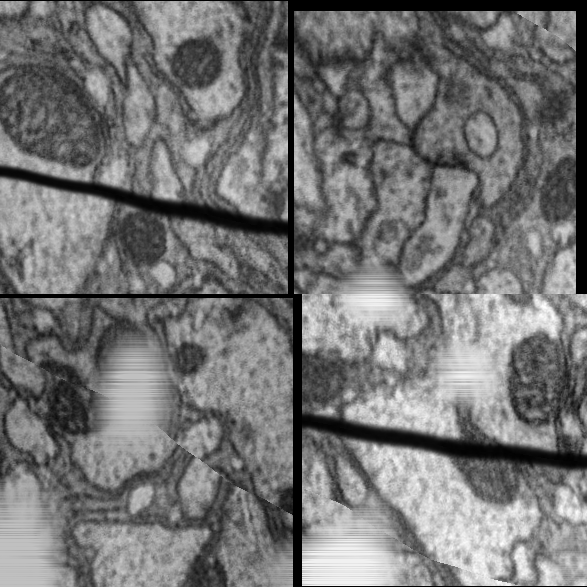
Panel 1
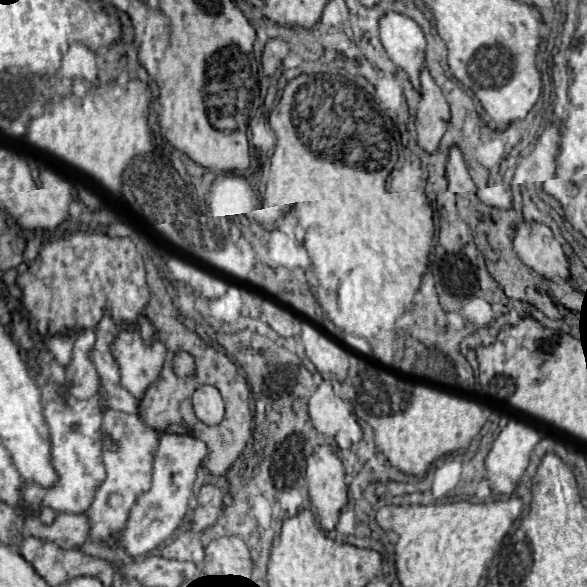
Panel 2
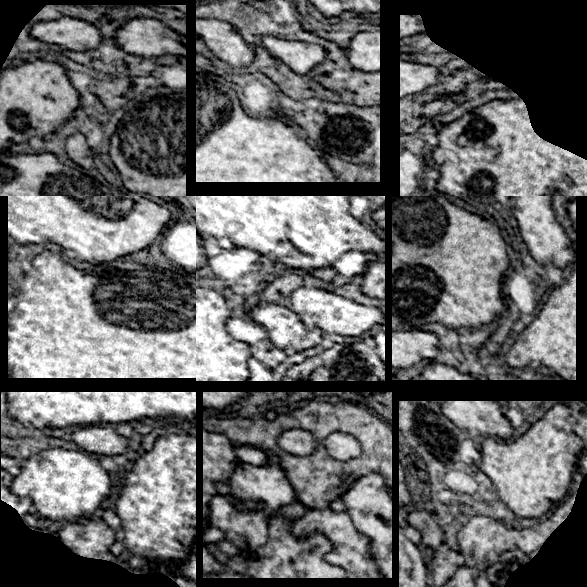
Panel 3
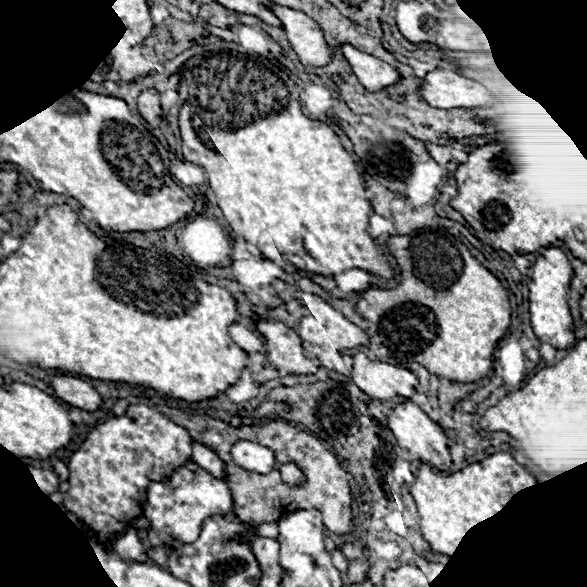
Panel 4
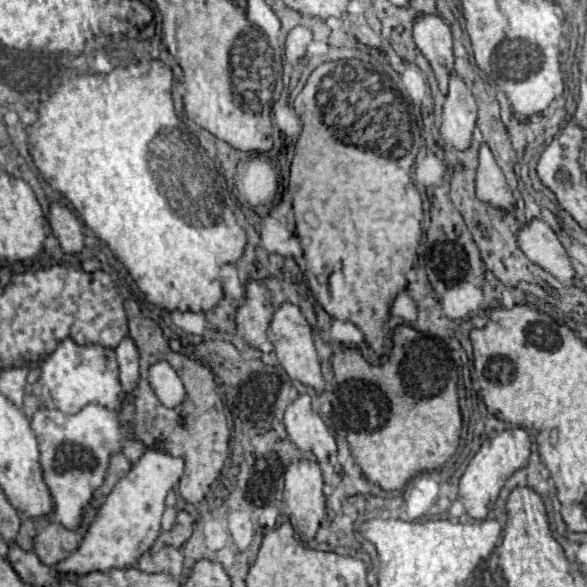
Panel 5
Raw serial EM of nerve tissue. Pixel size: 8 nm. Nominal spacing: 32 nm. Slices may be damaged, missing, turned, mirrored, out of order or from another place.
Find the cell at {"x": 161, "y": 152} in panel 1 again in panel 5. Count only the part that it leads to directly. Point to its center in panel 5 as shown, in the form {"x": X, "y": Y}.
{"x": 491, "y": 186}

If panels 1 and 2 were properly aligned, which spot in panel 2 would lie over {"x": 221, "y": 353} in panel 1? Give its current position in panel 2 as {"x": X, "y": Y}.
{"x": 533, "y": 382}

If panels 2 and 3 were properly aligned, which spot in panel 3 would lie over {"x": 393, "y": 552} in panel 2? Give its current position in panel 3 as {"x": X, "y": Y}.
{"x": 548, "y": 372}

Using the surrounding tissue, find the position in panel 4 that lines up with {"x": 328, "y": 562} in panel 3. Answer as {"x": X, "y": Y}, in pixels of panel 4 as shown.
{"x": 245, "y": 581}

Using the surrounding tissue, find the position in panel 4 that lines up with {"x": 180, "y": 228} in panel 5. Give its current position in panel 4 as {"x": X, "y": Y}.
{"x": 171, "y": 324}

